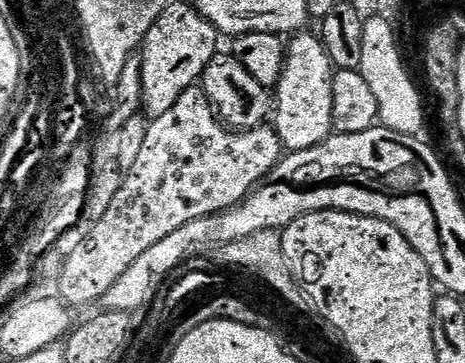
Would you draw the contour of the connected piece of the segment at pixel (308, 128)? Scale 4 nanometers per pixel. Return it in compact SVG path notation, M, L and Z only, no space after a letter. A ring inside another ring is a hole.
M296 34L287 41L282 78L274 89L274 127L281 145L288 152L318 146L333 135L332 78L334 69L330 54L326 54L319 35Z

